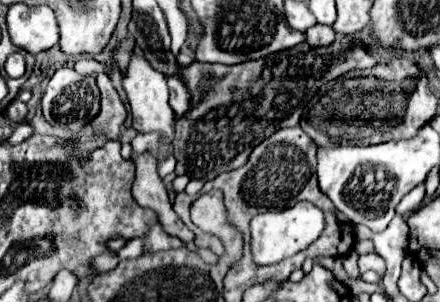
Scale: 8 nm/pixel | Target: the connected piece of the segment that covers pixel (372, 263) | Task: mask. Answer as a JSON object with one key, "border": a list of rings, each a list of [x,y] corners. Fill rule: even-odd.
{"border":[[[363,254],[363,256],[359,256],[359,270],[361,270],[361,274],[367,270],[377,270],[377,272],[385,274],[385,260],[379,254]]]}

